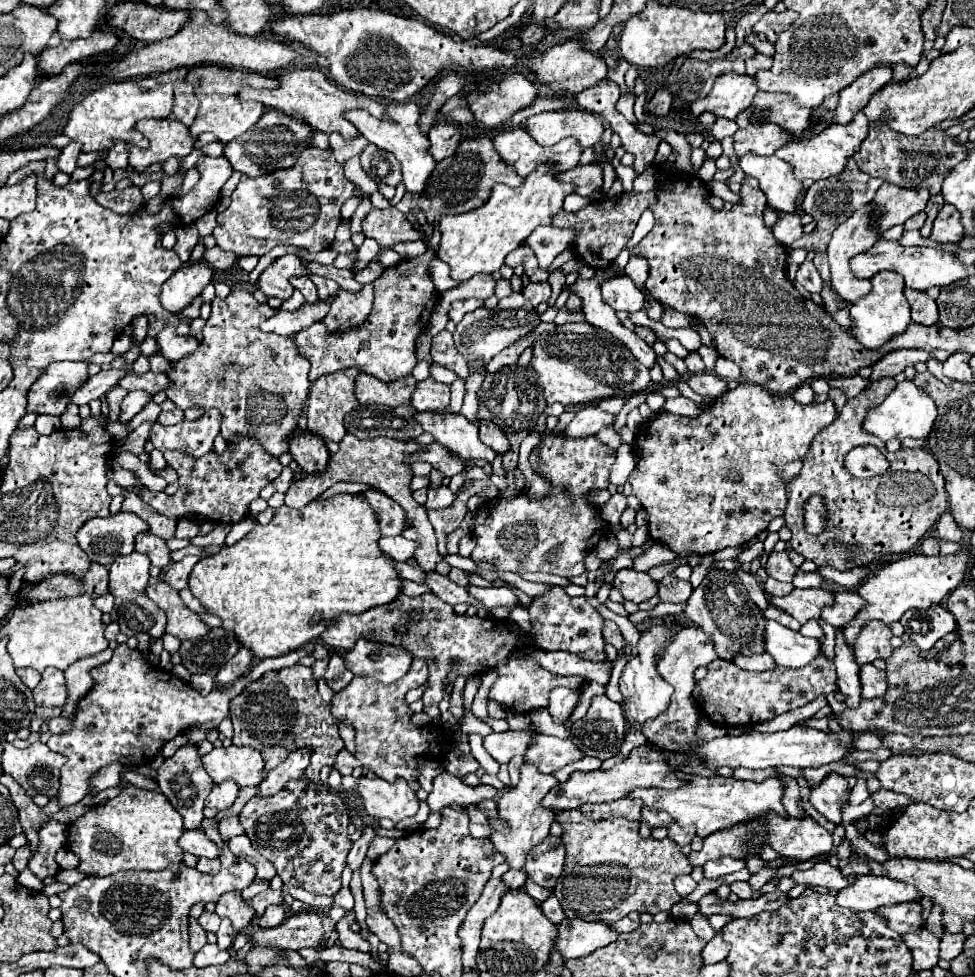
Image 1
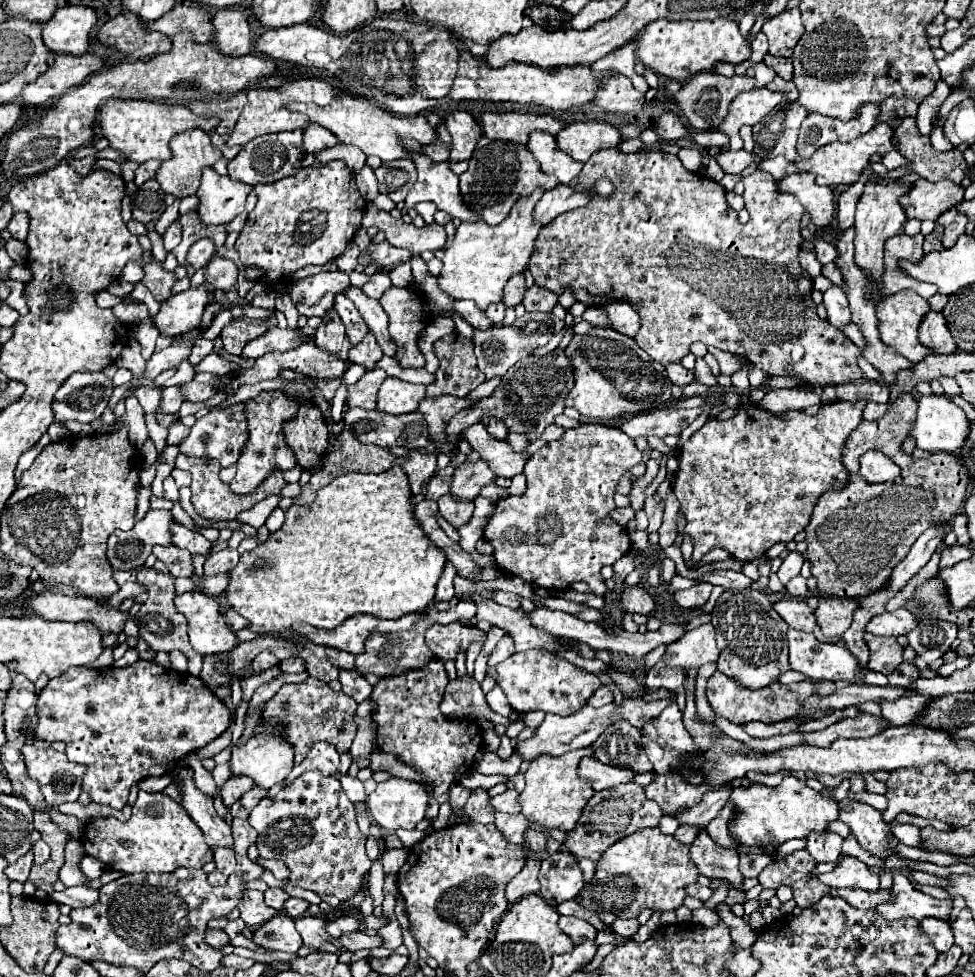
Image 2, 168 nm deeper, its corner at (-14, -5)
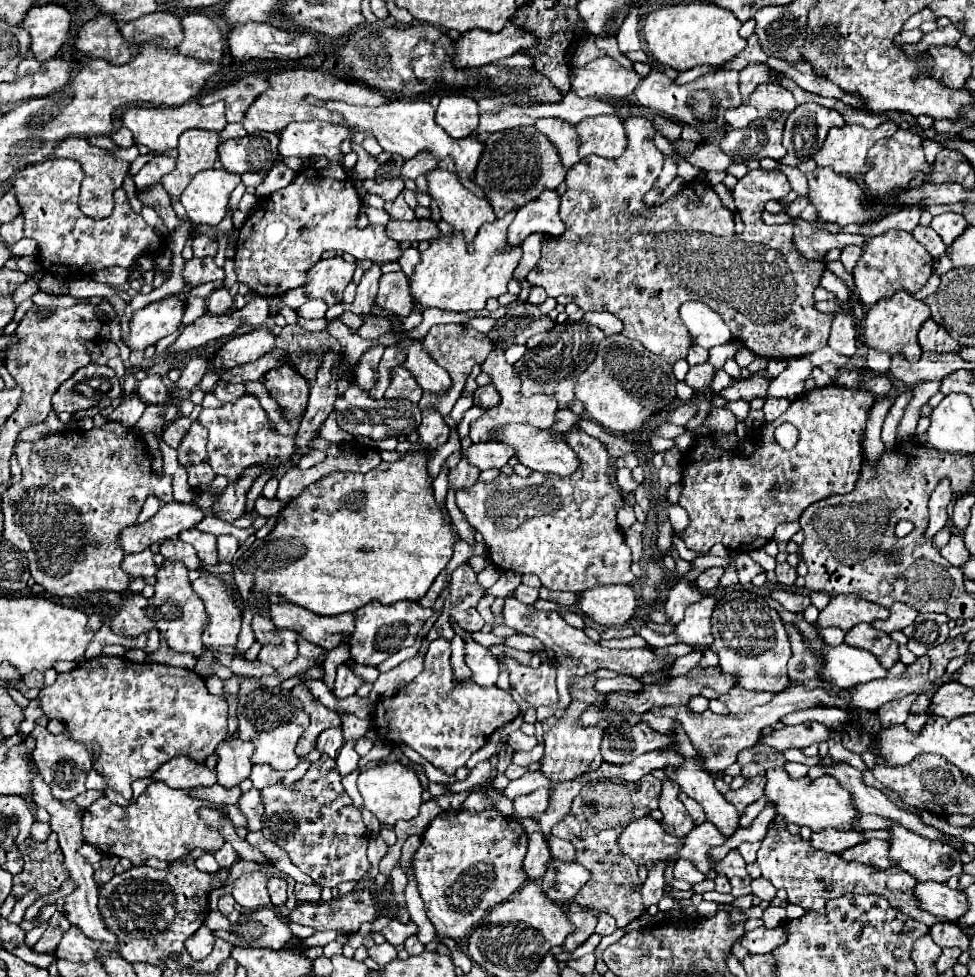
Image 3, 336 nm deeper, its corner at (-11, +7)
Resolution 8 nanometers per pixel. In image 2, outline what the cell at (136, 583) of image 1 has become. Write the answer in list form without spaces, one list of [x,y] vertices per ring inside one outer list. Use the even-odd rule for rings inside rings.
[[[138,568],[138,574],[136,574],[136,580],[138,584],[142,584],[146,588],[146,602],[140,606],[140,610],[136,612],[134,616],[134,622],[136,626],[140,628],[138,630],[138,636],[142,640],[146,640],[146,644],[150,646],[152,652],[170,652],[170,650],[180,650],[188,656],[188,672],[192,676],[200,676],[200,668],[202,668],[202,654],[194,652],[190,648],[190,642],[188,642],[188,634],[186,634],[186,618],[182,614],[176,612],[174,608],[174,578],[154,570],[154,568]]]

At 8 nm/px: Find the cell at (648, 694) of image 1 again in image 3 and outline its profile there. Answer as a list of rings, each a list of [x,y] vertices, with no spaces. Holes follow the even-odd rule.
[[[675,732],[671,748],[679,748],[679,752],[683,752],[685,764],[679,766],[679,768],[665,768],[665,774],[667,774],[675,784],[679,784],[681,792],[685,792],[689,798],[693,798],[695,802],[699,802],[699,804],[703,806],[703,810],[705,810],[705,820],[707,820],[707,822],[715,824],[723,836],[733,836],[735,830],[739,828],[739,812],[737,812],[737,808],[735,808],[733,804],[729,804],[729,802],[717,792],[717,788],[713,786],[713,778],[699,766],[703,760],[699,758],[699,752],[693,748],[691,740],[687,740],[687,736],[683,736],[683,732]]]

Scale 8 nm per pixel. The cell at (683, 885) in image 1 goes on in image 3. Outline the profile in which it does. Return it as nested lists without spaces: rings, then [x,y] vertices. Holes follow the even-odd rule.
[[[687,860],[687,864],[675,864],[673,874],[675,874],[675,878],[681,878],[681,880],[691,882],[691,884],[699,884],[705,880],[705,874],[699,872],[689,860]]]

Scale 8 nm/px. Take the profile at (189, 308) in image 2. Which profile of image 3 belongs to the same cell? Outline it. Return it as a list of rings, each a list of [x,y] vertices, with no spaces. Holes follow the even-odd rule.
[[[177,296],[151,302],[133,314],[129,320],[129,334],[121,340],[131,350],[145,350],[147,346],[155,346],[157,340],[173,334],[179,328],[183,312],[183,302]]]

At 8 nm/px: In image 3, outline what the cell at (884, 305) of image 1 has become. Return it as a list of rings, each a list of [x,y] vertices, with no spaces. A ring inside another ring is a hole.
[[[897,292],[891,300],[881,300],[879,304],[873,304],[863,320],[863,342],[879,352],[887,352],[887,354],[903,354],[909,362],[917,362],[921,358],[921,348],[917,342],[917,332],[923,326],[923,322],[931,316],[927,304],[923,304],[921,300],[915,300],[911,294],[907,292]]]

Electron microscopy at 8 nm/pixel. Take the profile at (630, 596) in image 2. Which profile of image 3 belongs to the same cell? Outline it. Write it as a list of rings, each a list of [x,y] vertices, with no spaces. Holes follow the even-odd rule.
[[[593,586],[579,592],[575,606],[601,626],[621,626],[635,614],[637,596],[631,586]]]

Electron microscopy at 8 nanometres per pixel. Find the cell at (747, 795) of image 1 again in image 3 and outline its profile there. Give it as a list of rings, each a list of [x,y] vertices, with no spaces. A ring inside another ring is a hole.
[[[771,768],[767,770],[767,788],[765,796],[769,802],[777,804],[777,814],[785,816],[785,820],[799,826],[809,826],[813,832],[819,832],[823,828],[839,828],[839,830],[851,830],[855,818],[861,814],[851,798],[851,792],[845,790],[833,776],[821,776],[817,780],[801,778],[793,780],[785,772],[785,768]]]

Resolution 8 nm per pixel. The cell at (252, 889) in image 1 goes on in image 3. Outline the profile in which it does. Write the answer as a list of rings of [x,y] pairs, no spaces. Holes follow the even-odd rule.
[[[271,878],[269,880],[269,896],[275,906],[285,904],[287,902],[287,882],[281,878]]]

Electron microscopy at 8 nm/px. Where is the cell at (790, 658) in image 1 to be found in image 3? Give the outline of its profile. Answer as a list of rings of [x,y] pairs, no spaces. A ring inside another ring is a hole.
[[[783,610],[781,612],[781,618],[785,622],[793,622],[805,636],[807,644],[819,654],[819,658],[823,660],[823,668],[821,668],[821,674],[825,680],[831,680],[833,684],[837,684],[839,688],[853,688],[857,684],[865,684],[865,682],[871,682],[871,680],[877,680],[877,678],[885,678],[887,676],[887,670],[877,662],[877,658],[871,654],[871,652],[861,652],[859,648],[851,648],[847,644],[841,644],[837,648],[829,646],[817,632],[817,628],[813,624],[809,624],[801,614],[793,614],[793,612],[787,612]]]

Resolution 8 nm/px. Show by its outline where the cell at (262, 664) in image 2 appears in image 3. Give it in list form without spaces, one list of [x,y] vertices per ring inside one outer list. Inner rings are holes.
[[[275,630],[275,632],[283,638],[283,644],[281,646],[271,646],[271,644],[263,646],[259,652],[259,660],[265,664],[271,664],[273,668],[279,668],[283,664],[293,662],[299,656],[299,652],[297,652],[297,634],[293,630],[289,630],[289,632]]]

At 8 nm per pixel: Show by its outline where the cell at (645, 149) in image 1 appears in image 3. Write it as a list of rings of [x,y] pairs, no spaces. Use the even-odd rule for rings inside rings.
[[[632,117],[626,119],[623,126],[629,138],[629,146],[623,156],[617,160],[587,156],[581,158],[583,162],[569,168],[565,178],[567,190],[561,196],[561,220],[567,224],[567,232],[543,242],[541,260],[527,274],[529,284],[545,288],[551,298],[561,294],[575,296],[575,304],[583,312],[609,310],[623,322],[623,336],[639,340],[645,350],[661,356],[667,364],[687,358],[692,346],[687,326],[679,318],[681,304],[689,300],[703,302],[715,310],[729,327],[733,339],[749,346],[757,356],[789,360],[825,346],[833,314],[819,312],[813,300],[813,290],[819,286],[825,264],[805,258],[793,246],[791,224],[767,226],[761,220],[765,202],[781,198],[791,190],[783,172],[765,172],[757,168],[737,182],[733,197],[745,226],[745,230],[737,234],[731,212],[703,180],[687,184],[679,194],[657,208],[645,206],[643,196],[663,168],[663,154],[653,144],[656,129],[652,122],[644,117]]]

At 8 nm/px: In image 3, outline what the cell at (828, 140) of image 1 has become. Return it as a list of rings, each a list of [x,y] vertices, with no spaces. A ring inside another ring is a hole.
[[[883,122],[869,130],[857,124],[845,124],[831,128],[823,148],[815,154],[819,166],[827,166],[843,176],[857,176],[867,172],[867,150],[881,138],[891,138],[897,132],[897,124]]]

